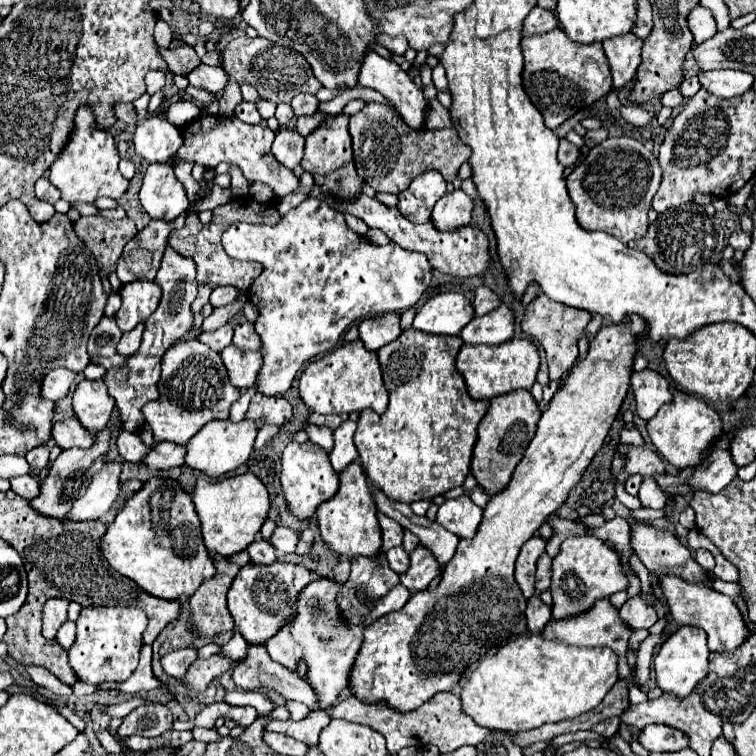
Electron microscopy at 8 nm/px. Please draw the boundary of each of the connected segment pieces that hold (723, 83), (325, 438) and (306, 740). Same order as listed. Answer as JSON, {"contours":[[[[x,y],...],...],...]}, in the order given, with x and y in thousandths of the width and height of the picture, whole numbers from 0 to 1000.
{"contours":[[[[926,94],[923,97],[926,112],[931,118],[937,118],[942,126],[955,128],[955,131],[966,131],[966,128],[976,128],[979,123],[989,120],[989,115],[995,115],[997,102],[992,97],[979,97],[979,94]]],[[[407,562],[407,565],[405,565],[405,573],[407,573],[410,583],[418,586],[421,591],[426,591],[431,599],[439,597],[439,591],[442,591],[439,567],[434,567],[434,565],[415,565],[415,562]]],[[[413,940],[405,951],[399,954],[357,954],[352,959],[352,967],[361,967],[381,972],[397,983],[402,983],[405,988],[413,988],[421,983],[421,970],[426,967],[426,962],[434,956],[434,943],[431,940]]]]}

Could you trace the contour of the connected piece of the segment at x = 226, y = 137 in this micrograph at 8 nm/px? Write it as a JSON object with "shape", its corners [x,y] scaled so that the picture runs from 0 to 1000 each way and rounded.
{"shape":[[[267,152],[259,160],[254,160],[251,165],[241,168],[241,181],[243,181],[243,192],[235,197],[233,208],[262,216],[272,224],[283,224],[294,213],[310,216],[320,224],[323,234],[331,242],[336,242],[336,239],[354,242],[368,261],[376,261],[376,258],[389,255],[394,250],[392,231],[384,224],[378,224],[376,218],[370,218],[365,213],[365,208],[360,208],[357,192],[362,187],[362,173],[357,173],[354,168],[328,165],[328,163],[320,163],[310,155]]]}

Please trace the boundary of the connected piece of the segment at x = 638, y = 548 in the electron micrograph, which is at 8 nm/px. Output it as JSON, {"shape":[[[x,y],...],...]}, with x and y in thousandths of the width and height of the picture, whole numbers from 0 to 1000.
{"shape":[[[849,689],[833,692],[833,708],[836,726],[857,750],[857,755],[868,761],[897,761],[918,771],[937,771],[937,758],[921,747],[913,726],[905,724],[894,708],[865,700]]]}

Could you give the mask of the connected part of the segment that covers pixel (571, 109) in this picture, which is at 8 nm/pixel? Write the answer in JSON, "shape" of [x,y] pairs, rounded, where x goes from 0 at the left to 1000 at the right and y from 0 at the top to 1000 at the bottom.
{"shape":[[[743,38],[690,49],[693,65],[693,118],[706,142],[720,152],[722,168],[735,171],[762,147],[783,139],[810,118],[810,99],[796,57],[762,57]]]}

